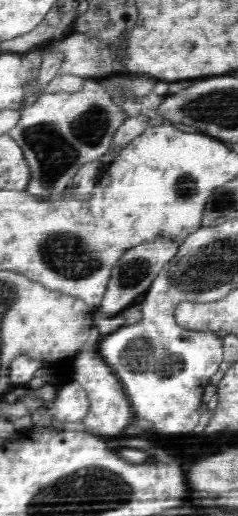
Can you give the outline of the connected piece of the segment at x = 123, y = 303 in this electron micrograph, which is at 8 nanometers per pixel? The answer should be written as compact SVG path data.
M157 239L146 241L125 252L125 255L113 266L107 289L105 289L103 299L101 299L97 310L105 317L115 317L120 315L129 305L138 304L150 289L150 285L158 273L178 253L180 245L181 240Z

